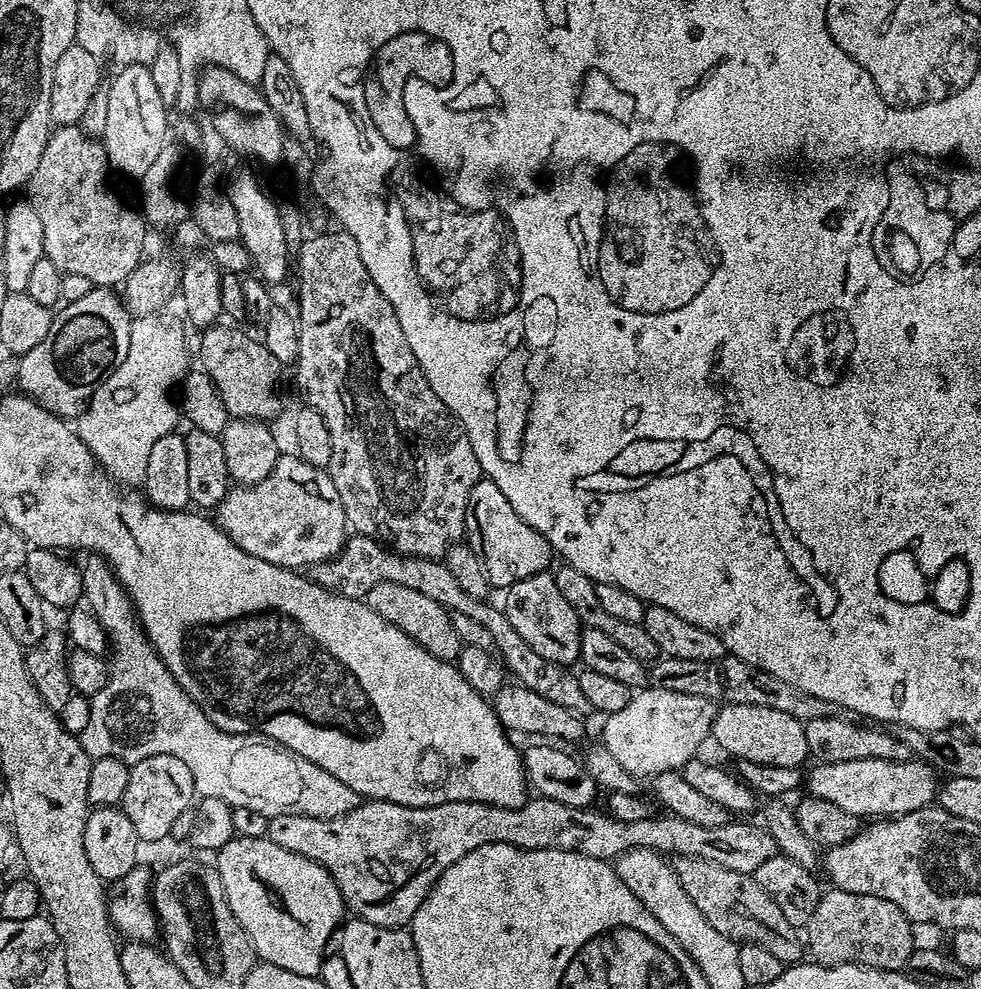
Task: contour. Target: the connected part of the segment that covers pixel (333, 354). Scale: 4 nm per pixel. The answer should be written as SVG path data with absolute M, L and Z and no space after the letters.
M343 230L324 232L321 236L309 235L305 239L301 250L294 256L294 280L300 283L300 312L298 323L300 326L300 345L298 358L294 365L296 371L296 388L300 391L301 401L312 407L325 419L327 430L330 432L330 445L333 453L326 467L332 477L334 486L338 486L338 498L342 498L344 513L348 519L348 527L353 533L369 536L382 544L388 545L401 556L421 556L427 560L443 557L452 544L459 544L465 539L466 506L470 502L470 490L482 479L480 463L474 454L474 446L470 446L470 438L464 433L455 414L445 406L442 398L434 394L430 382L420 369L418 358L414 358L414 350L410 350L410 342L406 342L406 334L402 334L402 325L398 323L398 314L394 314L394 306L386 302L386 294L374 286L374 278L370 278L370 270L362 263L362 253L358 250L358 242L350 233Z

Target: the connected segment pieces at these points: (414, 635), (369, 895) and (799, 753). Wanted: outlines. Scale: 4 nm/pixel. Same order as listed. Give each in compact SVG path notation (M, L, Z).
M378 582L378 586L374 586L374 590L368 592L366 602L370 610L382 614L386 622L398 626L402 634L418 642L418 646L434 654L434 658L452 662L459 657L462 645L458 633L454 630L452 613L438 606L434 598L426 598L426 594L418 594L418 590L410 590L410 586L398 586L398 582Z
M537 795L529 798L517 808L500 808L496 804L482 802L446 802L438 806L411 808L395 804L389 800L365 799L357 803L354 810L345 816L335 816L329 820L310 818L302 814L278 814L268 821L269 840L278 842L285 850L294 850L314 862L318 862L334 878L347 911L353 917L383 928L404 928L411 925L418 906L422 906L438 878L458 858L466 858L470 850L491 844L509 844L526 850L566 850L586 854L609 862L631 848L649 848L665 857L685 856L686 858L706 858L706 862L718 862L726 870L753 875L762 863L778 854L778 846L767 829L754 822L729 822L726 826L697 826L671 814L654 814L638 822L622 822L608 815L607 811L596 812L595 807L575 808L566 802L554 802L554 798Z
M725 704L717 711L712 723L711 739L724 752L729 752L736 760L749 760L766 766L794 766L800 768L803 760L809 759L806 746L806 730L804 723L798 718L790 718L790 714L782 714L778 710L770 710L770 706L746 706L745 704Z

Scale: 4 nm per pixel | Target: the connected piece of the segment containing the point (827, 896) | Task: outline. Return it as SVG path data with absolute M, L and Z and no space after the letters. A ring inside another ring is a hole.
M839 890L825 891L821 895L818 906L814 906L814 914L806 925L806 948L817 964L860 964L864 968L880 968L884 972L898 972L907 969L908 959L914 950L912 947L913 923L894 902L886 902L886 898L874 898L870 894L854 894Z

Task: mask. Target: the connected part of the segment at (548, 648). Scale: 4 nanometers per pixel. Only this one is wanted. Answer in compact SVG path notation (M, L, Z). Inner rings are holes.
M551 571L539 572L530 578L522 578L522 582L514 582L503 596L502 607L506 618L510 618L510 626L518 630L518 635L526 642L526 646L530 646L530 650L534 650L534 654L542 654L542 658L565 666L575 665L579 661L582 625L578 614L574 614L574 606L570 606L570 602L566 602L565 596L558 590L558 582Z

